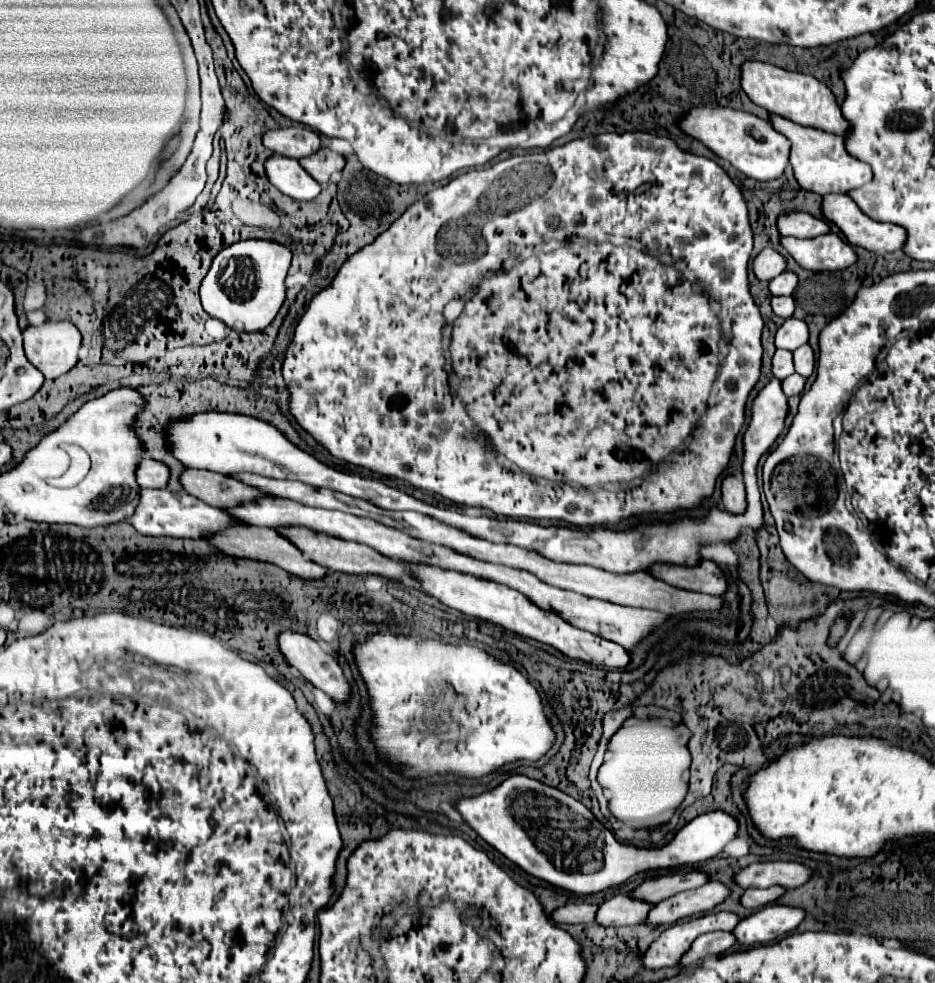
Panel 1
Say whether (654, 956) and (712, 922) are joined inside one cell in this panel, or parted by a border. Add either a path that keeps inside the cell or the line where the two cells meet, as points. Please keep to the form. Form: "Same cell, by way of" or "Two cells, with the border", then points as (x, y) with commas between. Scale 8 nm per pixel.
Same cell, by way of (654, 948), (662, 950)

